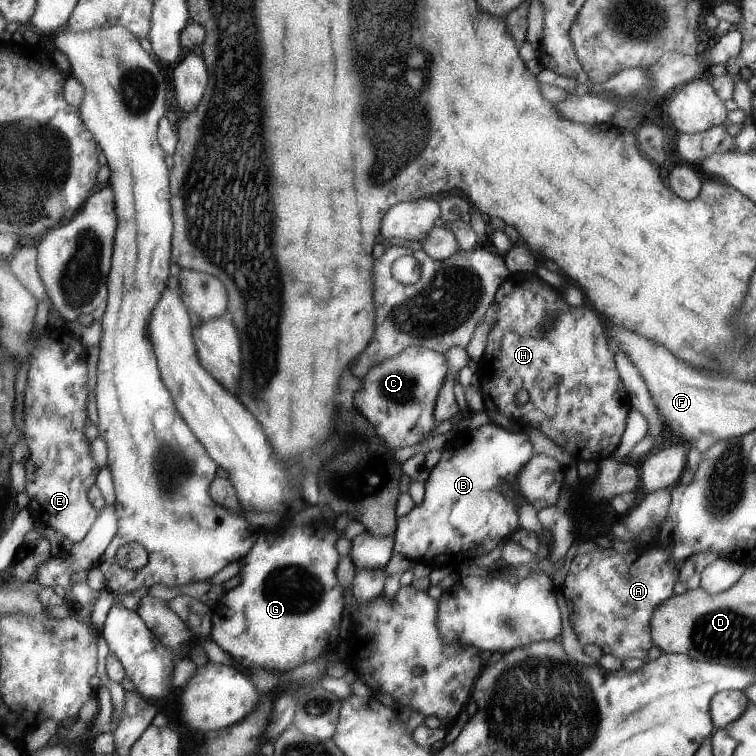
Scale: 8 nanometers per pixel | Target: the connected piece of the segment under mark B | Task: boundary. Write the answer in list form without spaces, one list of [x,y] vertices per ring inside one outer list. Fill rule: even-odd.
[[[489,422],[480,428],[469,429],[463,426],[442,449],[440,461],[431,468],[429,477],[425,480],[425,495],[421,504],[405,516],[398,517],[398,530],[394,534],[393,550],[403,554],[413,564],[424,563],[435,568],[458,568],[462,562],[471,561],[476,556],[488,554],[506,538],[510,538],[519,527],[517,506],[499,487],[510,482],[516,488],[516,478],[535,451],[527,440],[525,433],[515,433]]]

